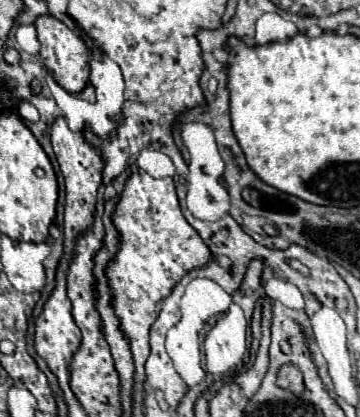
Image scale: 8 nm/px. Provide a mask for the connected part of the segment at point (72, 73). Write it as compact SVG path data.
M39 16L35 22L35 28L37 28L39 42L41 42L39 56L45 64L45 68L49 70L49 74L67 92L71 92L71 94L81 92L89 82L89 62L91 62L91 54L89 54L85 42L55 16Z

